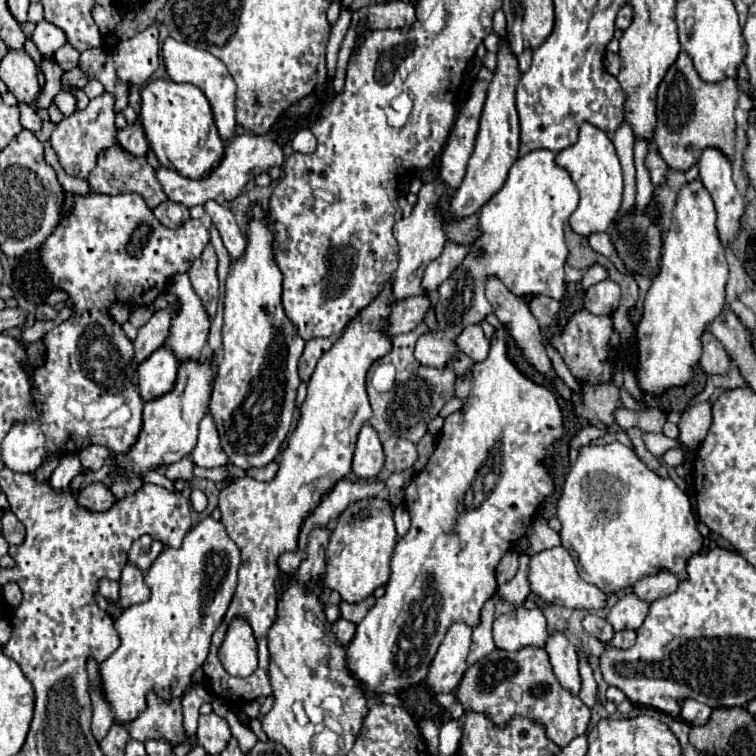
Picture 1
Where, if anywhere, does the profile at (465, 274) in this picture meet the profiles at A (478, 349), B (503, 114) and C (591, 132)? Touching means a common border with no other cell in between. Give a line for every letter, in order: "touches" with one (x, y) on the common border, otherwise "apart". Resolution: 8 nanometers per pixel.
A: touches (461, 333)
B: touches (502, 184)
C: touches (572, 181)

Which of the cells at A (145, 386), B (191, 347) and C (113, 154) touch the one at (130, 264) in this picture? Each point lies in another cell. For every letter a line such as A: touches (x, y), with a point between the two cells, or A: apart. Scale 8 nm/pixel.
A: touches (138, 386)
B: touches (171, 279)
C: touches (123, 193)

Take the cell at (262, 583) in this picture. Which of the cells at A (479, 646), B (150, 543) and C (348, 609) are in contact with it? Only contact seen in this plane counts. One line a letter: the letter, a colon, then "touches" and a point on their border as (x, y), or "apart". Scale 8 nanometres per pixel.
A: apart
B: apart
C: apart

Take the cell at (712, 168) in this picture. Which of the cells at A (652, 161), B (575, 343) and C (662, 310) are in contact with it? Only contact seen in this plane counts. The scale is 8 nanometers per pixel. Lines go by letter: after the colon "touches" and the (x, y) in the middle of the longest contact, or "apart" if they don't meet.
A: apart
B: apart
C: touches (714, 209)

